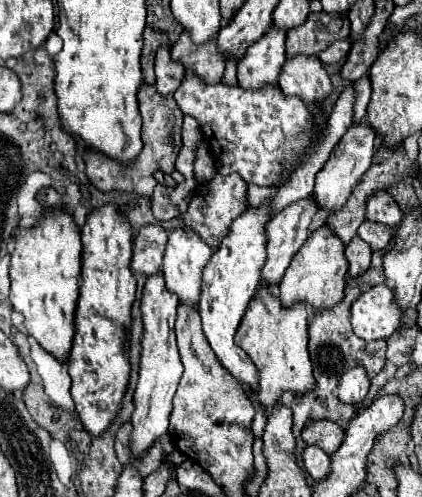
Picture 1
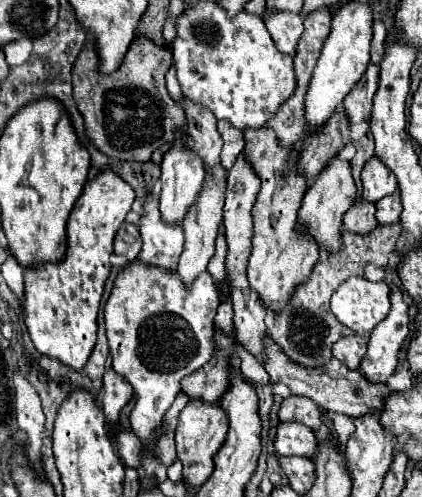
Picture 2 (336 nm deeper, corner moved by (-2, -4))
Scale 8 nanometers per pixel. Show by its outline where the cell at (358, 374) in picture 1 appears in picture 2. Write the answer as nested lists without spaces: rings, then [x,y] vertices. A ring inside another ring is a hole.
[[[348,335],[344,339],[338,339],[332,347],[332,355],[336,359],[340,359],[348,369],[358,369],[364,351],[368,345],[368,337],[366,335]]]

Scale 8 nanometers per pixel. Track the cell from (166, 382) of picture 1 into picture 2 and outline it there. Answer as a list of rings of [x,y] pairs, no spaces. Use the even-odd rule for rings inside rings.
[[[148,193],[142,203],[138,229],[142,235],[142,251],[138,261],[164,269],[176,269],[184,245],[184,231],[180,225],[166,225],[162,221],[158,197],[154,193]]]

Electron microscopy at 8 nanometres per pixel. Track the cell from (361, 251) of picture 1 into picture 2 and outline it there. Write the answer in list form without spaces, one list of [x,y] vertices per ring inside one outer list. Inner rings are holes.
[[[358,199],[346,213],[344,213],[344,229],[350,233],[358,233],[358,235],[366,235],[370,233],[378,223],[376,223],[376,205],[366,201],[366,199]]]

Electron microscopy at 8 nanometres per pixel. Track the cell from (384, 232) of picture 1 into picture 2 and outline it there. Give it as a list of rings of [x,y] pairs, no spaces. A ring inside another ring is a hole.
[[[394,191],[392,195],[386,195],[384,199],[380,199],[376,203],[376,219],[380,225],[386,225],[386,223],[398,223],[400,221],[400,191]]]

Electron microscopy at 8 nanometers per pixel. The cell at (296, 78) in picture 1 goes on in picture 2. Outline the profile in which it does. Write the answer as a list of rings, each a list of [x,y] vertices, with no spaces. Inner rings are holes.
[[[266,9],[262,19],[264,19],[266,29],[272,35],[276,47],[286,55],[294,55],[296,43],[298,43],[300,35],[304,33],[302,17],[298,13],[290,13],[290,11],[268,11]]]

